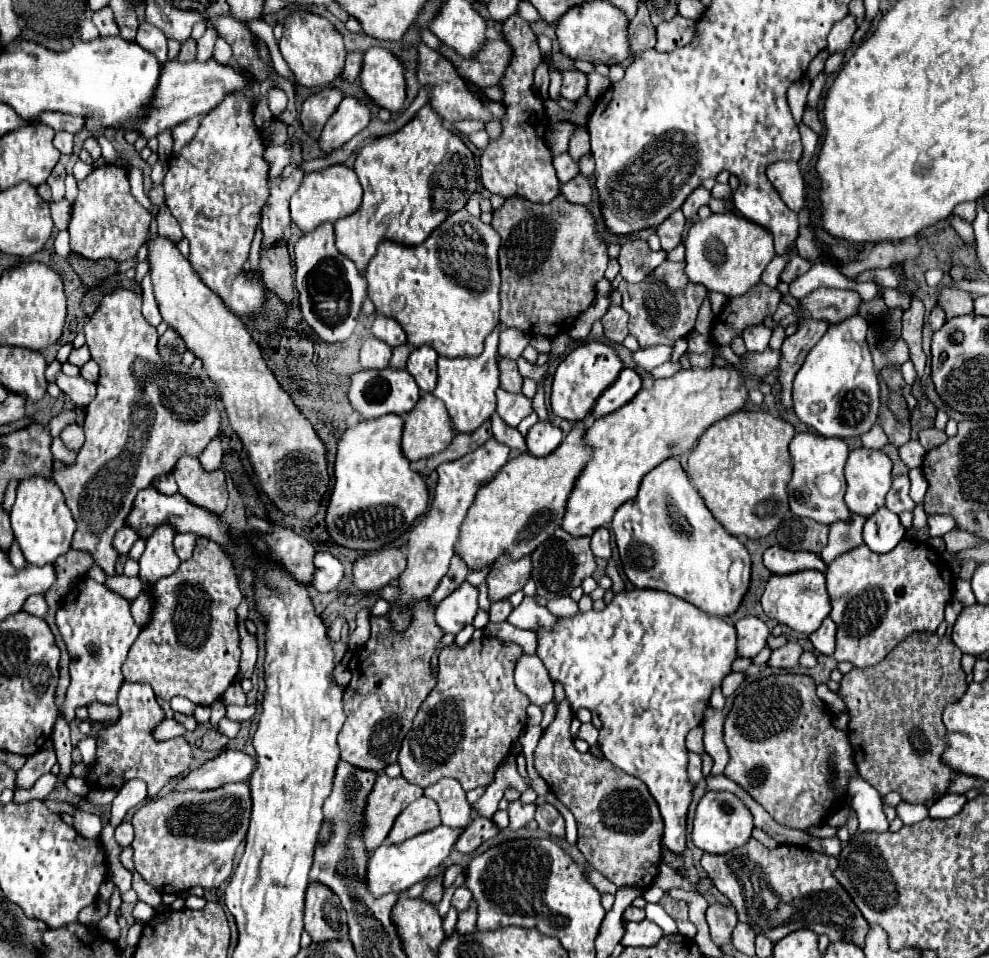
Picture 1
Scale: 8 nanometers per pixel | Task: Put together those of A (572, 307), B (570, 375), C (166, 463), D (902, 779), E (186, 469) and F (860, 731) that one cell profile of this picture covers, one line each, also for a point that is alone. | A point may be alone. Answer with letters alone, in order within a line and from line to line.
A
B
C
D F
E

